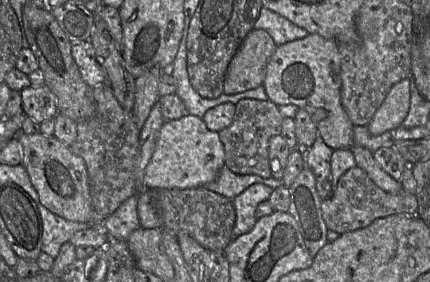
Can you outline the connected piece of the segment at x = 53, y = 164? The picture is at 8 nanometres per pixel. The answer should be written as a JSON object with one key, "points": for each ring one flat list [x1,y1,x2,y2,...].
{"points":[[25,134,16,135,22,146,22,163,31,184,36,190,40,203,53,214,69,221,92,222,92,207,89,177,83,158,75,155,70,147,53,135]]}

